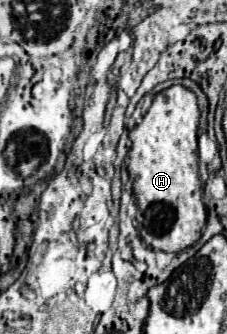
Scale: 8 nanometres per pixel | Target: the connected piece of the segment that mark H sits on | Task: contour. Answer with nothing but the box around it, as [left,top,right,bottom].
[128,85,206,253]

